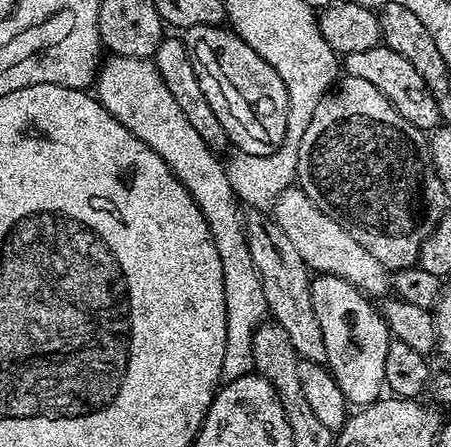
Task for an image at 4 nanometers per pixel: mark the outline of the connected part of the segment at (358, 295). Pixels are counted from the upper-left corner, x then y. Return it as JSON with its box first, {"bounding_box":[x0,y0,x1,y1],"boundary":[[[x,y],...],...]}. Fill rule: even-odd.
{"bounding_box":[310,274,392,409],"boundary":[[[315,274],[310,281],[310,293],[327,349],[325,366],[336,385],[340,385],[347,404],[358,409],[367,407],[383,394],[386,385],[384,357],[388,357],[392,336],[382,319],[382,311],[374,308],[370,304],[373,302],[358,288],[336,275]]]}

